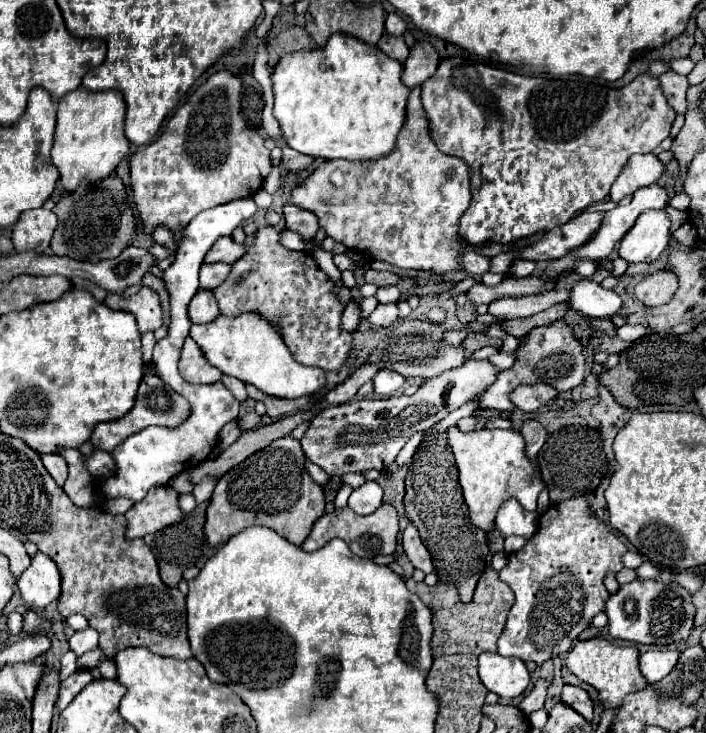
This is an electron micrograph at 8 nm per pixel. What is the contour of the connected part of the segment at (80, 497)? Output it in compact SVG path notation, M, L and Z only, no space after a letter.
M61 448L57 452L59 456L63 456L69 464L69 478L63 484L65 494L71 498L71 502L77 508L89 508L95 504L95 496L93 496L93 478L89 476L89 472L83 468L83 458L81 452L77 452L75 448Z

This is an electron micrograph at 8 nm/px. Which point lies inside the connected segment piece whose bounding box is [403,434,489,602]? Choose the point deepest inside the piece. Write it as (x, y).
(433, 502)

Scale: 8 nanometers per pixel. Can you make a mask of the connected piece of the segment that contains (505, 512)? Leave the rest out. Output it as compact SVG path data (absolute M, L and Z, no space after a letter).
M507 500L501 506L495 524L503 538L509 538L509 536L533 538L533 534L537 532L537 520L539 516L535 512L523 510L517 500Z

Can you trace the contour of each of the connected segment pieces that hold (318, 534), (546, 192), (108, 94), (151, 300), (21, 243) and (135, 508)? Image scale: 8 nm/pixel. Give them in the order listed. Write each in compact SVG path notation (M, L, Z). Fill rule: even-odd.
M383 502L373 514L369 516L361 516L361 514L355 514L351 508L341 508L341 510L335 510L331 514L323 514L311 528L311 534L307 536L307 540L301 544L303 550L307 552L313 552L313 550L319 550L325 542L329 542L331 538L341 538L347 542L347 546L351 548L353 554L361 556L361 558L373 558L375 556L375 550L377 554L393 554L395 552L395 544L397 544L397 532L399 532L399 526L397 526L399 518L397 518L397 510Z
M447 58L441 60L435 76L431 76L431 80L427 80L421 88L421 102L429 120L429 132L431 132L431 140L437 144L437 148L443 154L451 154L451 156L459 156L469 164L469 176L473 180L473 198L471 204L467 208L467 212L461 216L461 236L471 242L471 244L481 244L481 242L501 242L501 244L509 244L515 242L519 238L531 236L537 230L551 230L555 226L565 224L567 220L571 220L575 216L575 212L585 210L587 206L601 202L607 194L611 184L615 182L615 178L619 176L621 168L625 166L625 162L629 160L631 154L649 154L653 152L667 136L671 130L671 124L675 120L675 112L673 108L667 104L667 98L663 96L661 84L655 76L651 76L649 72L639 74L631 84L623 86L623 88L607 88L603 92L603 86L595 86L591 82L573 82L573 80L559 80L559 78L539 78L539 76L519 76L519 74L511 74L481 62L473 62L473 60L465 60L465 58ZM499 78L505 80L505 84L499 84Z
M77 88L59 100L51 160L59 170L61 186L65 190L75 190L81 182L99 182L115 172L121 158L129 152L123 120L125 100L119 90L91 92L87 88Z
M143 284L131 286L123 294L109 294L105 304L113 310L131 312L137 318L141 334L155 332L157 328L163 326L163 310L159 294Z
M35 208L19 216L13 226L13 246L17 252L47 252L57 226L57 216L51 210Z
M171 486L151 488L141 502L135 502L127 512L127 540L143 538L145 534L155 534L157 530L171 526L183 518L177 506L177 492Z

